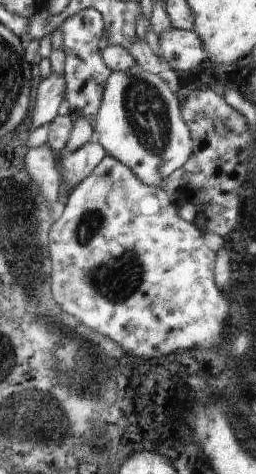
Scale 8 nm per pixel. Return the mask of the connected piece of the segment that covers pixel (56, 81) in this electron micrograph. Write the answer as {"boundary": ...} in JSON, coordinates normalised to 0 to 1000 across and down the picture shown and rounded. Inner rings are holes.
{"boundary":[[[215,154],[156,173],[133,207],[121,241],[121,274],[188,264],[227,241],[223,230],[250,207],[258,171]]]}

